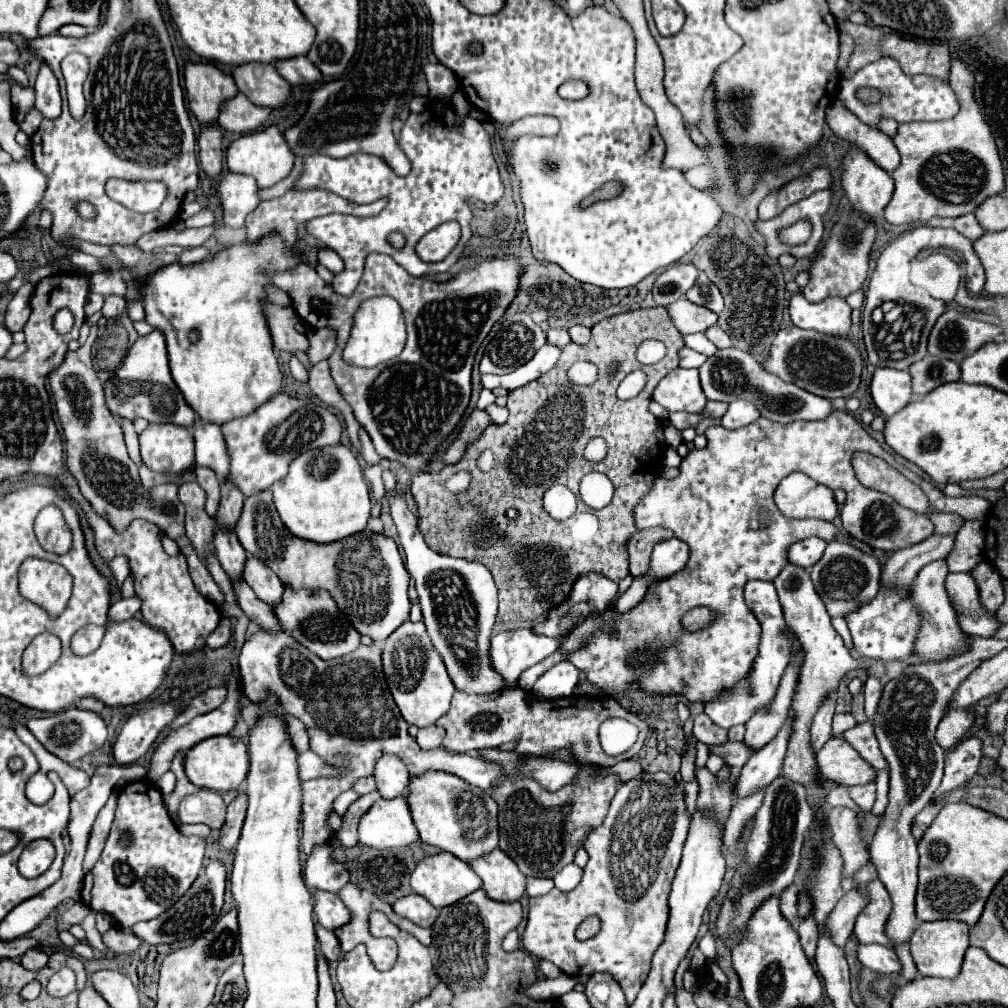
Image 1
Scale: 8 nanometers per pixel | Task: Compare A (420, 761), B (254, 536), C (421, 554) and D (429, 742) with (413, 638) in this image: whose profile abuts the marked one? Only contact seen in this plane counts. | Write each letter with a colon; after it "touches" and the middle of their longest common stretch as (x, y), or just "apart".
A: touches (389, 688)
B: touches (393, 630)
C: touches (439, 655)
D: touches (427, 725)

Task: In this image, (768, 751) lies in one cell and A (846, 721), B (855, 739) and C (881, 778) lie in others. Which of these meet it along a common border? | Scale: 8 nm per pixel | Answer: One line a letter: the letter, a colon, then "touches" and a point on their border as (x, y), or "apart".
A: apart
B: apart
C: apart

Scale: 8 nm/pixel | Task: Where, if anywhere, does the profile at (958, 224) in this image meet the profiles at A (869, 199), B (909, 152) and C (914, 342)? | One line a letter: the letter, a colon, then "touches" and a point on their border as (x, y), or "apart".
A: apart
B: touches (948, 216)
C: touches (953, 229)

